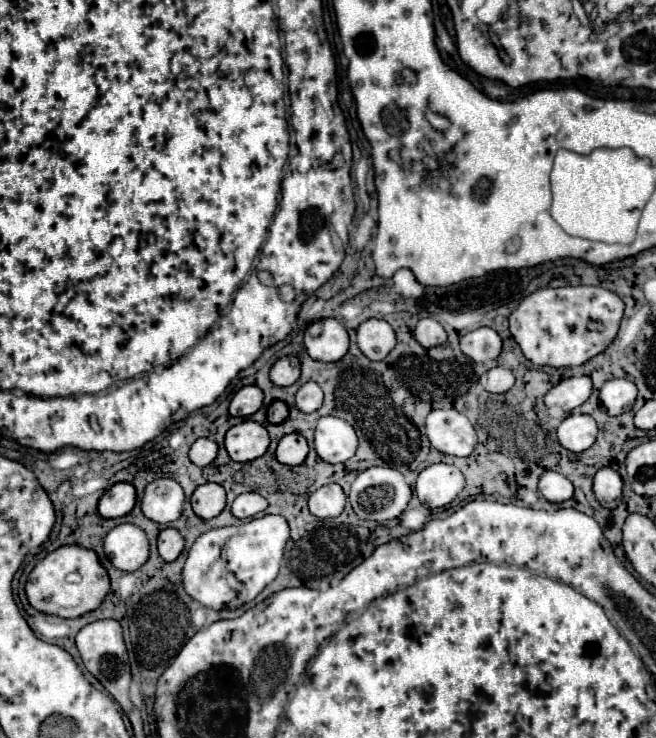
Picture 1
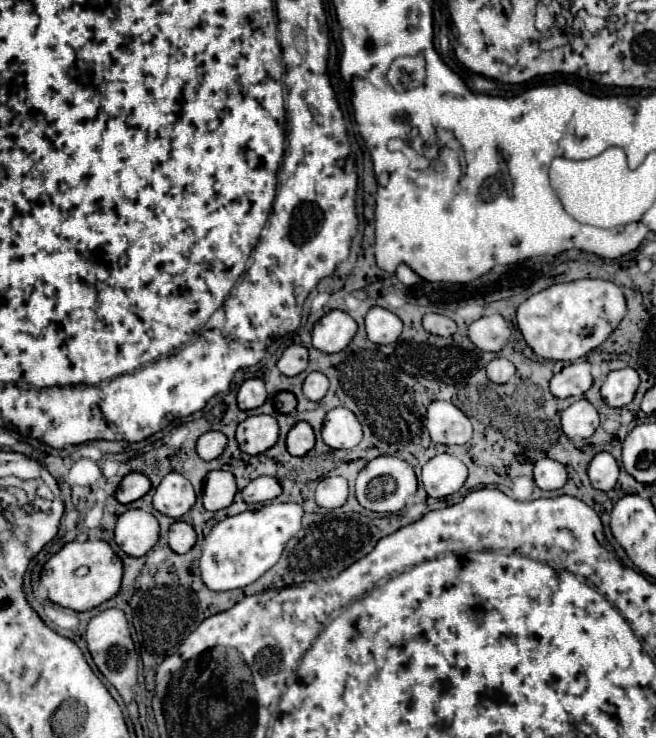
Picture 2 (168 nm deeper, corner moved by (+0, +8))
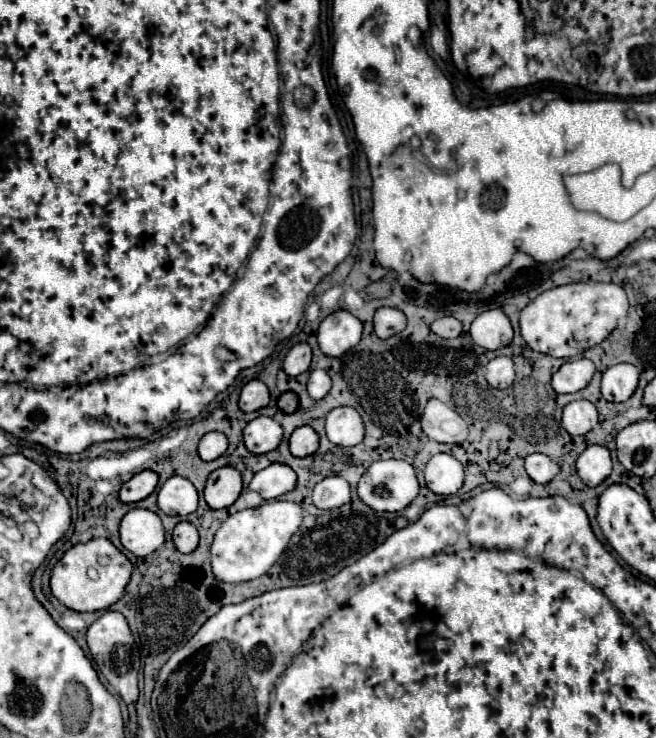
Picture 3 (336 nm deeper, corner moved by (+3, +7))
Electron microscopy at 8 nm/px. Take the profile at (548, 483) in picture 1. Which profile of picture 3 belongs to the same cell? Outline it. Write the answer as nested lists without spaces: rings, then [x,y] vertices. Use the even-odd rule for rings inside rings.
[[[533,453],[525,459],[525,469],[527,475],[535,481],[535,483],[549,483],[551,479],[557,477],[557,473],[561,471],[561,467],[547,455],[543,453]]]

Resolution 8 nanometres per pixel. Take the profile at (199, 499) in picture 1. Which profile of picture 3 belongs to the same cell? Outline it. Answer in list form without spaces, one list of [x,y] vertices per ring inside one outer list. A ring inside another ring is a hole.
[[[221,467],[215,469],[205,485],[205,501],[211,509],[225,509],[235,503],[235,499],[241,493],[241,475],[233,467]]]

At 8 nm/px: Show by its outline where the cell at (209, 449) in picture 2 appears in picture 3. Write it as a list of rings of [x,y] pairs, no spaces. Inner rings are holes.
[[[207,433],[199,441],[199,457],[203,461],[213,461],[221,457],[227,449],[227,437],[223,433]]]

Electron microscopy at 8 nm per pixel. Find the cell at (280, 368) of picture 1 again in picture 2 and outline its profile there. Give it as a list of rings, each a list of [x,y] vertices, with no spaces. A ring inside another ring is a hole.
[[[288,346],[278,360],[278,370],[284,376],[298,376],[308,366],[308,348],[306,346]]]

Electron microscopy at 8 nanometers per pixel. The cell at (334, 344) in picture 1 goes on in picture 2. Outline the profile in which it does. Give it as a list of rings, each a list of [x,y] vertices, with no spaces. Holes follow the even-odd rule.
[[[332,310],[326,316],[322,316],[312,330],[312,344],[322,352],[338,352],[348,346],[348,342],[354,338],[358,330],[356,320],[342,312]]]

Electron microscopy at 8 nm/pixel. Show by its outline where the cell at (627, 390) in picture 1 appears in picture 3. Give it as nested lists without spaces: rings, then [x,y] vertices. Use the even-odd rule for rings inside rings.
[[[629,363],[613,365],[603,373],[601,395],[607,401],[627,401],[637,387],[637,379],[639,379],[639,371],[635,365]]]

